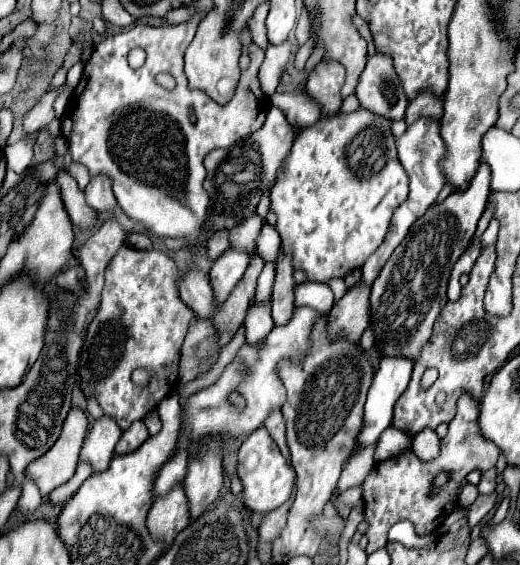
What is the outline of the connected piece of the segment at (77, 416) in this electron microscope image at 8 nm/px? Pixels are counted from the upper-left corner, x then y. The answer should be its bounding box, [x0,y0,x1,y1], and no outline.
[27,408,89,496]

